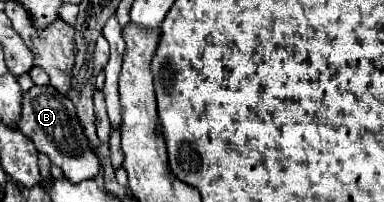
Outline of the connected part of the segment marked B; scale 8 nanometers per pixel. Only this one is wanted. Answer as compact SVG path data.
M34 86L28 92L24 92L22 120L18 122L18 128L36 144L40 152L44 152L52 160L52 164L62 168L68 180L82 182L92 180L100 174L102 168L98 154L94 152L90 140L84 134L84 128L76 114L76 106L52 86Z

